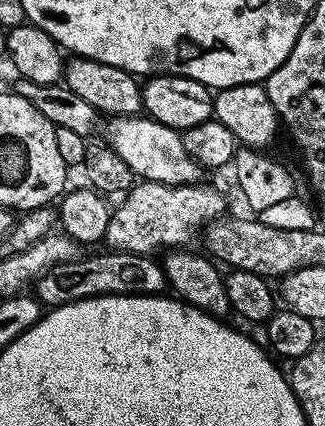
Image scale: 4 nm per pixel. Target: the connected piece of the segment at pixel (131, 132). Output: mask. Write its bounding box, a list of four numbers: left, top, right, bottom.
[106,116,204,186]

